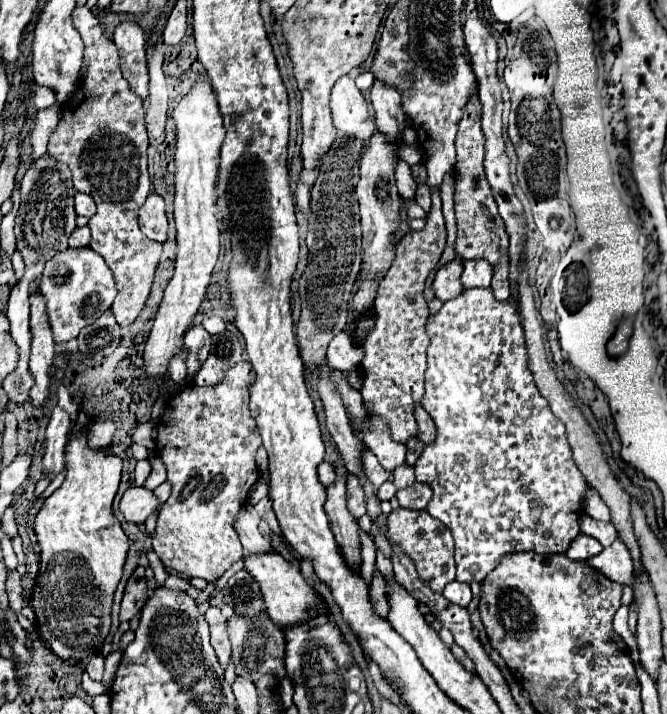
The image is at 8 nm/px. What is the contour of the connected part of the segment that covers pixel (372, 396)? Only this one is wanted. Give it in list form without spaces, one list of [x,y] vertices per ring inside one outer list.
[[[430,189],[432,193],[432,211],[428,215],[426,227],[422,231],[414,231],[402,237],[400,245],[396,247],[396,257],[394,263],[390,267],[390,271],[386,273],[386,277],[382,279],[380,287],[378,287],[378,297],[374,303],[374,319],[376,319],[376,327],[368,333],[366,341],[362,343],[362,347],[366,349],[366,357],[362,361],[362,377],[364,377],[364,385],[360,389],[364,405],[370,405],[382,419],[388,421],[390,425],[390,433],[394,441],[406,443],[410,437],[416,437],[416,419],[414,419],[414,407],[420,403],[422,395],[424,395],[424,373],[426,373],[426,349],[430,345],[430,337],[426,333],[426,319],[428,319],[428,303],[422,295],[426,279],[430,275],[430,271],[436,267],[436,263],[442,257],[442,251],[446,247],[446,225],[444,225],[444,217],[442,217],[442,199],[440,199],[440,189]]]

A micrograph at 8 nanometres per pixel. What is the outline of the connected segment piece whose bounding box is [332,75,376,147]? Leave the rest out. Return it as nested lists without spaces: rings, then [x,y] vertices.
[[[350,75],[340,77],[332,89],[332,115],[336,129],[362,137],[364,147],[368,147],[370,133],[376,133],[376,125],[372,123],[364,95],[358,91]]]

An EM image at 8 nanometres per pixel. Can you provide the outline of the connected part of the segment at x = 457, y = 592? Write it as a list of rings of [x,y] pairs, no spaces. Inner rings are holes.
[[[452,581],[444,587],[442,595],[450,601],[456,603],[460,607],[468,607],[468,603],[472,601],[472,593],[470,593],[470,585],[468,583],[460,583],[460,581]]]

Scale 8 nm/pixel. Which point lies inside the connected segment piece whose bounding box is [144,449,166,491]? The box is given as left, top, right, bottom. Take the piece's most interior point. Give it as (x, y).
(158, 476)

